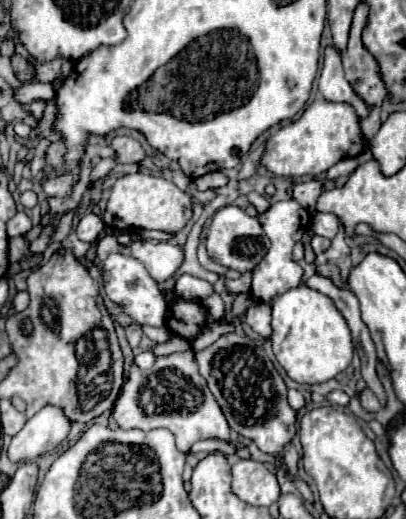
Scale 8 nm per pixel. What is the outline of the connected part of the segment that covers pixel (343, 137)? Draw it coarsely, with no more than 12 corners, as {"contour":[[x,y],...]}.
{"contour":[[316,98],[266,140],[274,176],[316,178],[366,142],[344,102]]}

